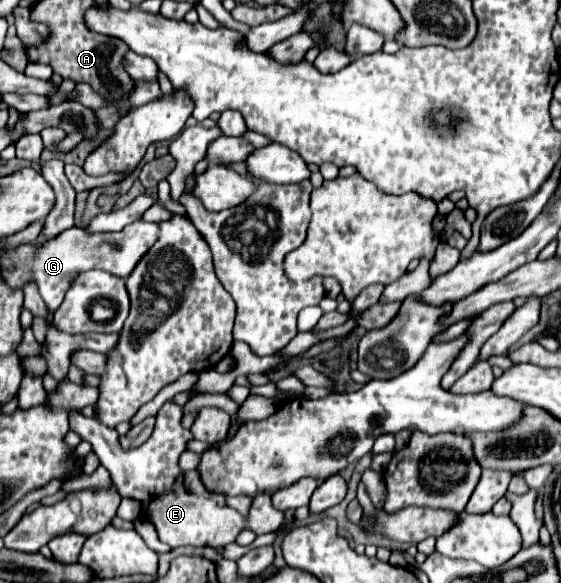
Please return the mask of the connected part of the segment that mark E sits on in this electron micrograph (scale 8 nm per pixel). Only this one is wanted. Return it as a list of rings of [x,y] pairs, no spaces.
[[[168,400],[156,416],[158,420],[154,434],[140,448],[134,450],[122,450],[116,430],[108,428],[106,424],[100,424],[94,418],[82,416],[80,410],[70,412],[68,420],[72,430],[80,434],[82,440],[88,440],[92,444],[92,450],[98,454],[102,466],[110,472],[112,482],[116,484],[120,496],[140,502],[142,518],[156,528],[160,542],[166,542],[172,548],[178,546],[224,548],[236,542],[238,534],[244,528],[252,530],[256,536],[278,530],[284,522],[284,514],[272,506],[272,498],[268,494],[256,496],[252,500],[248,516],[242,516],[238,510],[230,506],[218,506],[214,498],[196,496],[194,492],[186,490],[184,472],[178,466],[178,458],[186,450],[188,442],[194,440],[194,436],[190,430],[182,428],[182,416],[184,408]]]

